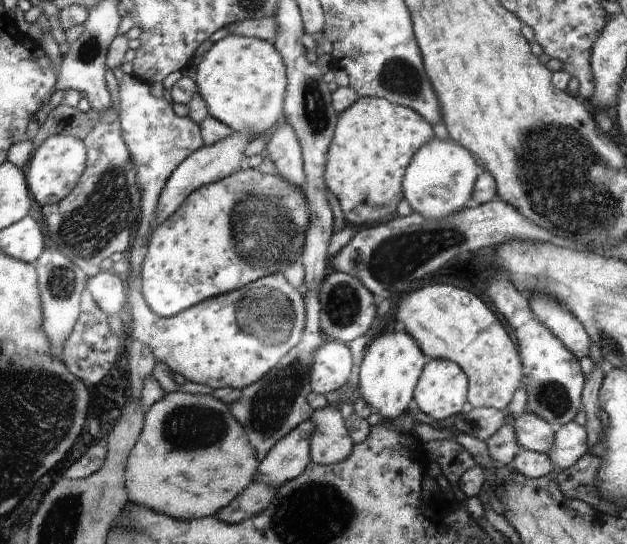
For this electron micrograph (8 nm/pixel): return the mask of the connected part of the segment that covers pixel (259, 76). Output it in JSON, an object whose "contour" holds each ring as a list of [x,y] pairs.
{"contour":[[[228,34],[215,42],[204,53],[196,73],[197,93],[205,100],[209,113],[215,119],[229,124],[235,132],[249,132],[252,137],[263,135],[284,111],[286,92],[286,67],[277,48],[268,40]]]}

